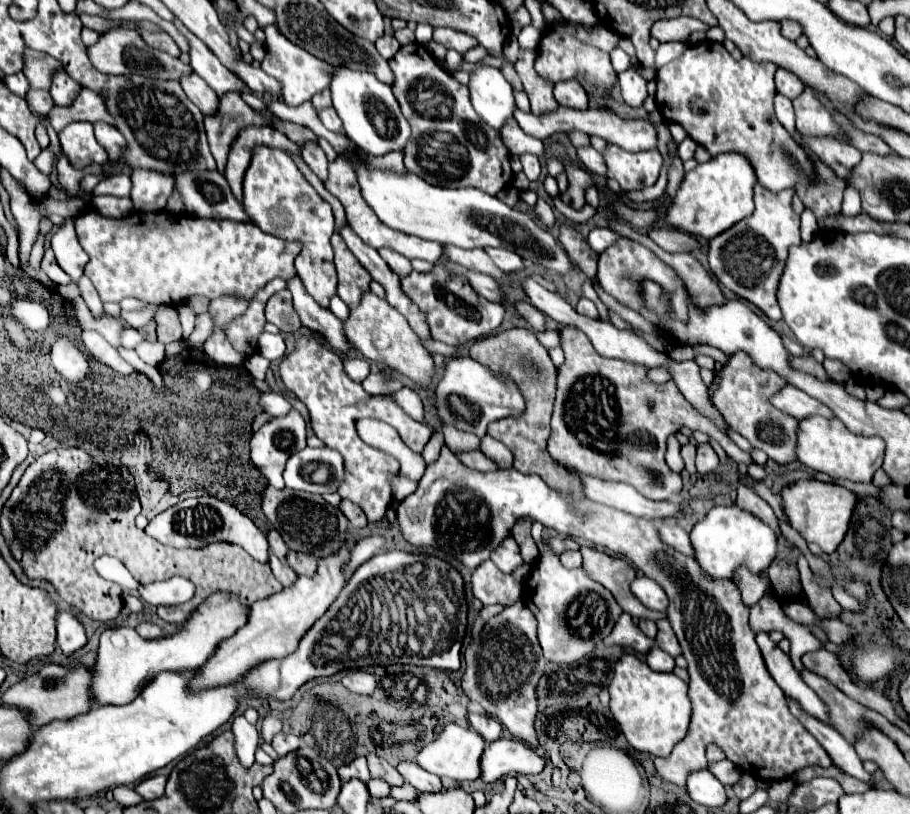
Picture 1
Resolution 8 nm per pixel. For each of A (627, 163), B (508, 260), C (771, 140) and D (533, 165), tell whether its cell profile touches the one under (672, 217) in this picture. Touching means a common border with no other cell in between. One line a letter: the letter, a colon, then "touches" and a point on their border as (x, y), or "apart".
A: apart
B: apart
C: touches (741, 155)
D: apart

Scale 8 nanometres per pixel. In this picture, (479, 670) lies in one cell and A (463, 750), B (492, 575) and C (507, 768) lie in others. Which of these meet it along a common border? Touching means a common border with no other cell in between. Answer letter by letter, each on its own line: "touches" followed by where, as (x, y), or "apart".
A: apart
B: touches (513, 604)
C: touches (524, 743)

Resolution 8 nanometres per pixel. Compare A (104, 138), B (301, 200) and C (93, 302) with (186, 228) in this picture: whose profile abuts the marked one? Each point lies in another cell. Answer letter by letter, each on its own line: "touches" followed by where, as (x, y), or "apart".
A: apart
B: touches (281, 239)
C: touches (95, 287)

